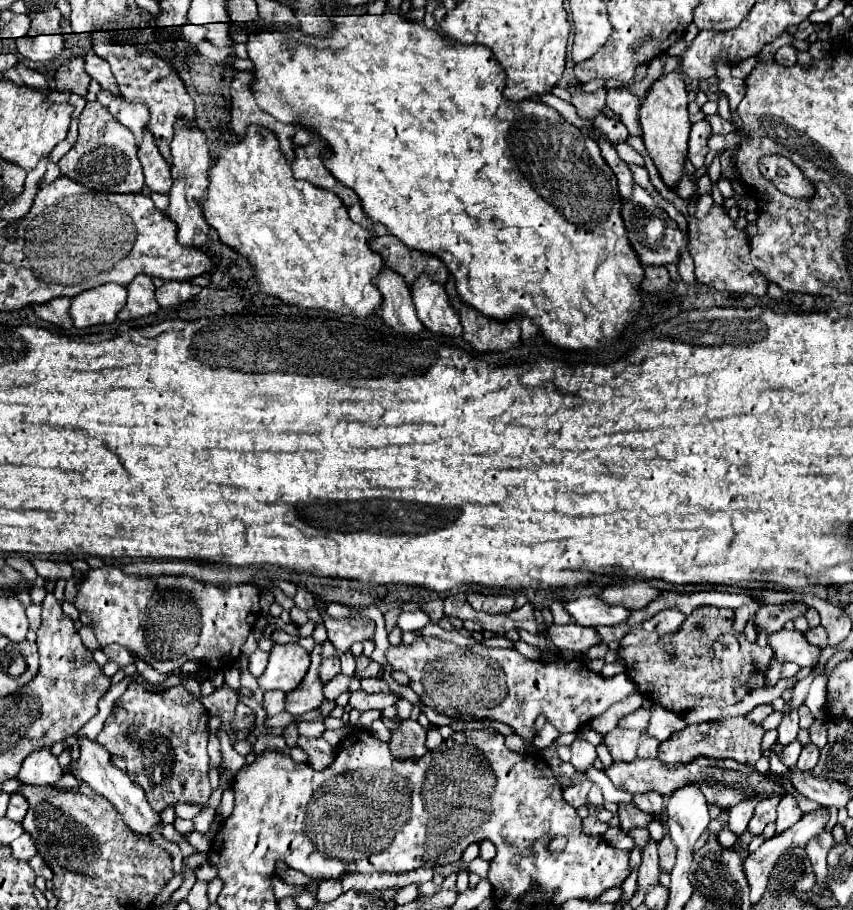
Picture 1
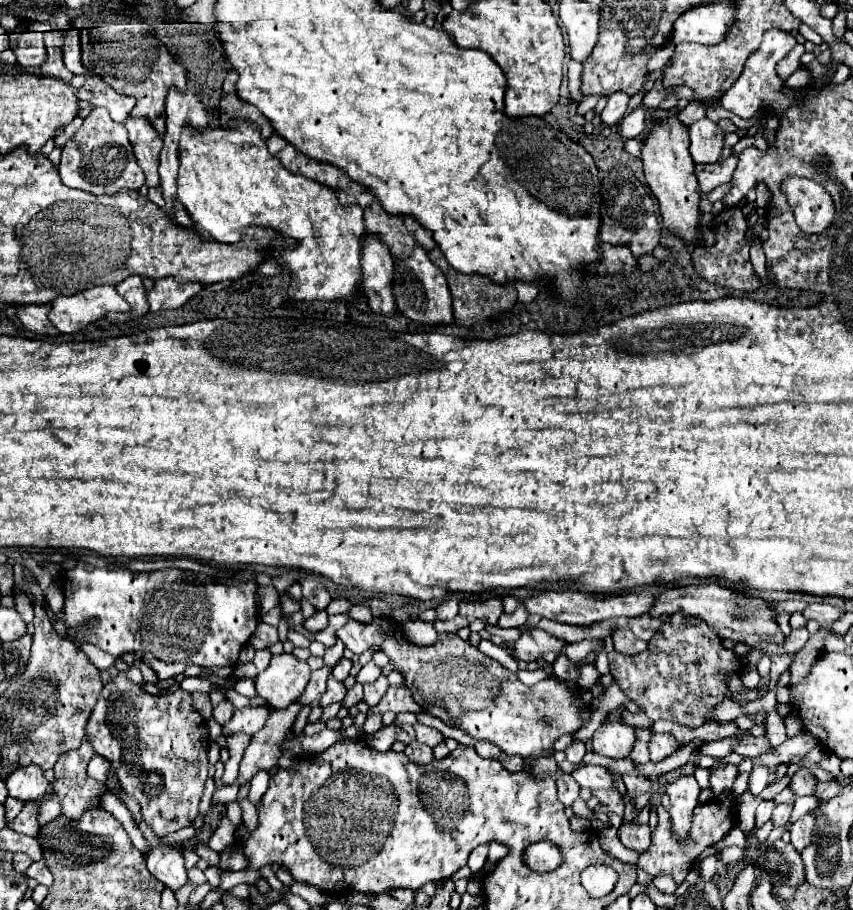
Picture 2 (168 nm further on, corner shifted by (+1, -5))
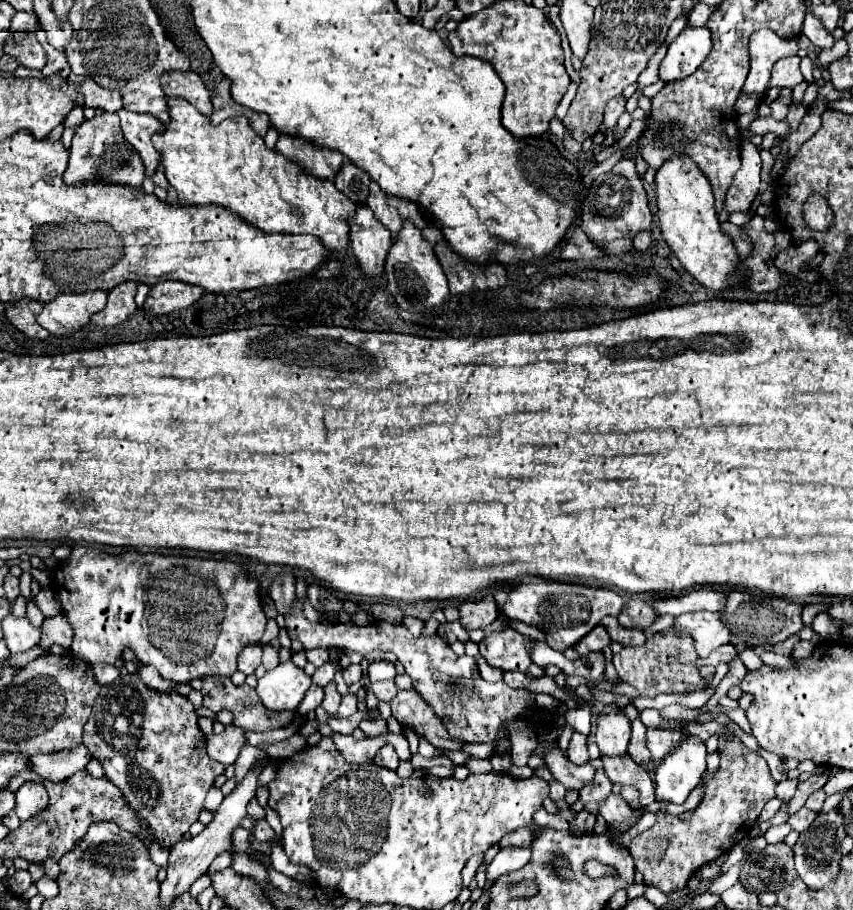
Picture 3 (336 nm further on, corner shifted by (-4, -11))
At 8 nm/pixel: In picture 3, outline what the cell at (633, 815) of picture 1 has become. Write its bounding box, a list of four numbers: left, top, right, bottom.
[579,767,611,803]

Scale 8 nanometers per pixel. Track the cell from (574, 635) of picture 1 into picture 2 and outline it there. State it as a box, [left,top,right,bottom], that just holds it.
[504,629,566,663]

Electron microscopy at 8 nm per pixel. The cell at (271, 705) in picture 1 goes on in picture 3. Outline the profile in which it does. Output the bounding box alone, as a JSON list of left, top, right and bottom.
[207,725,245,765]

